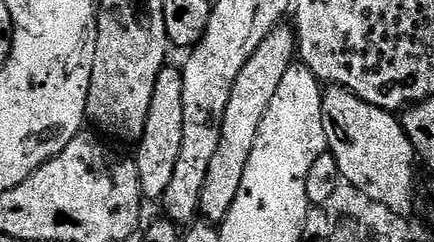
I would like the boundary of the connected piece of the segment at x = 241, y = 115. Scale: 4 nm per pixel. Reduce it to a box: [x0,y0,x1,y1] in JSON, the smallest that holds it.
[199,24,297,223]

